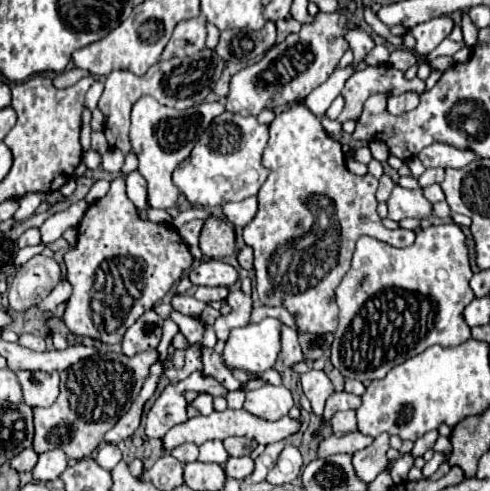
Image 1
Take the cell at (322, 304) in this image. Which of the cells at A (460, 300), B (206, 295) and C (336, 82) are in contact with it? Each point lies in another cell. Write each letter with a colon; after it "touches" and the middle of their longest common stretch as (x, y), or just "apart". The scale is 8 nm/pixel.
A: touches (351, 265)
B: apart
C: touches (310, 109)

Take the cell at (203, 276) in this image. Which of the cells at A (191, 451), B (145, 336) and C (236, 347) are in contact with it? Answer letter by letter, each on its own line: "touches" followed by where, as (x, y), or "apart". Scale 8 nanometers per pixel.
A: apart
B: apart
C: apart

